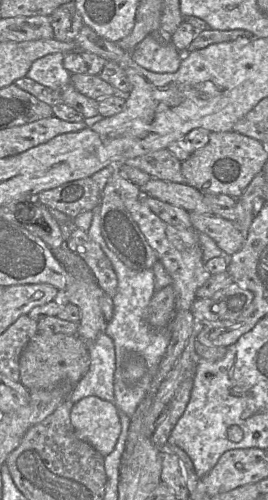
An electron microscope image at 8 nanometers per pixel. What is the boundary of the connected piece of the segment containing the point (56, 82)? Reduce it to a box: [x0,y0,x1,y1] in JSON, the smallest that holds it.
[27,53,71,92]

